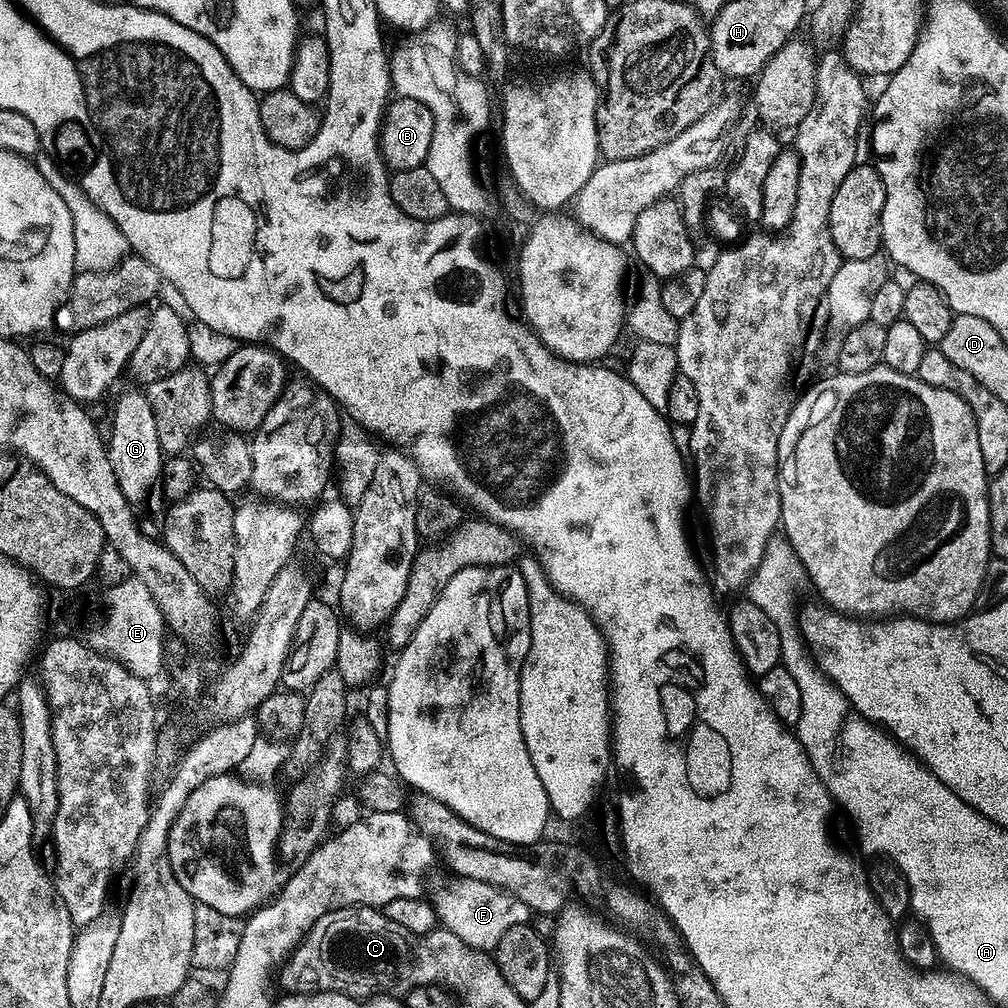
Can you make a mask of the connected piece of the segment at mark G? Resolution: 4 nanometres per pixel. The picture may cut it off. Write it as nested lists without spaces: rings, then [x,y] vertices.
[[[130,392],[119,398],[114,408],[112,432],[108,434],[108,449],[119,488],[127,495],[129,503],[138,508],[149,498],[154,486],[159,485],[164,463],[157,422],[145,393]]]

